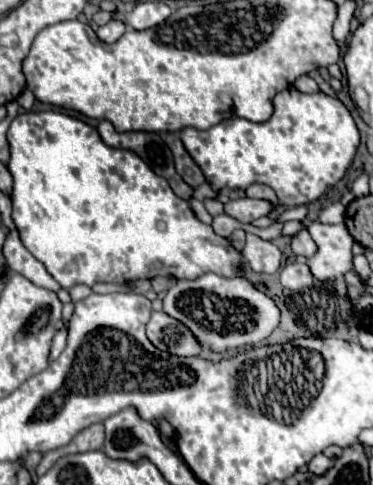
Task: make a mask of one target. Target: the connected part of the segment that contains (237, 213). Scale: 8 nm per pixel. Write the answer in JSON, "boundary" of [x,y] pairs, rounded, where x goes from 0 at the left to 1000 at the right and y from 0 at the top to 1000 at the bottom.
{"boundary":[[[643,408],[643,412],[611,412],[601,421],[601,441],[649,458],[649,462],[676,462],[686,449],[724,441],[729,421],[708,412],[670,412],[670,408]]]}

